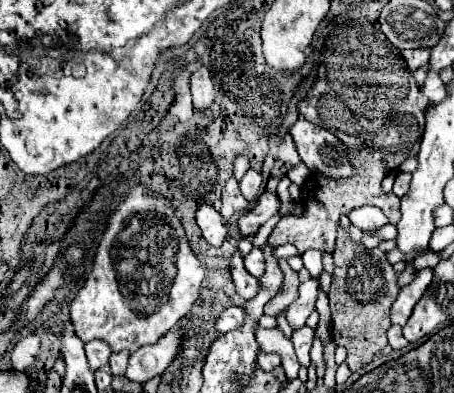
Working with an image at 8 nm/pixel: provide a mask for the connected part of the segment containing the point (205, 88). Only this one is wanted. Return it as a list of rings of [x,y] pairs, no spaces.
[[[203,65],[191,75],[191,95],[193,95],[193,107],[195,109],[205,109],[215,99],[215,89],[213,89],[209,69]]]

